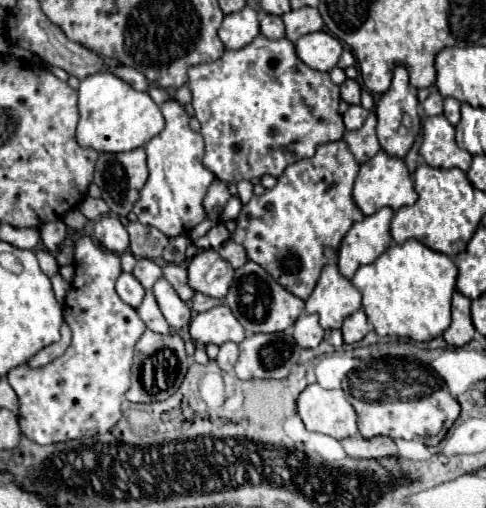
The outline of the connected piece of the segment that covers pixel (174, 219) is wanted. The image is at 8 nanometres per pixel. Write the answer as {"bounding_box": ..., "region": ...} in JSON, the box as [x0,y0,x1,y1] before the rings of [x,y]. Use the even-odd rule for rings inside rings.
{"bounding_box":[134,98,214,236],"region":[[[170,98],[160,104],[160,110],[164,114],[166,126],[144,146],[150,176],[140,190],[140,200],[134,204],[134,214],[142,224],[154,226],[166,236],[182,236],[206,218],[202,198],[212,184],[214,174],[210,174],[210,170],[206,170],[206,166],[202,164],[204,140],[200,132],[194,132],[190,128],[190,116],[186,114],[184,106],[178,100]]]}

